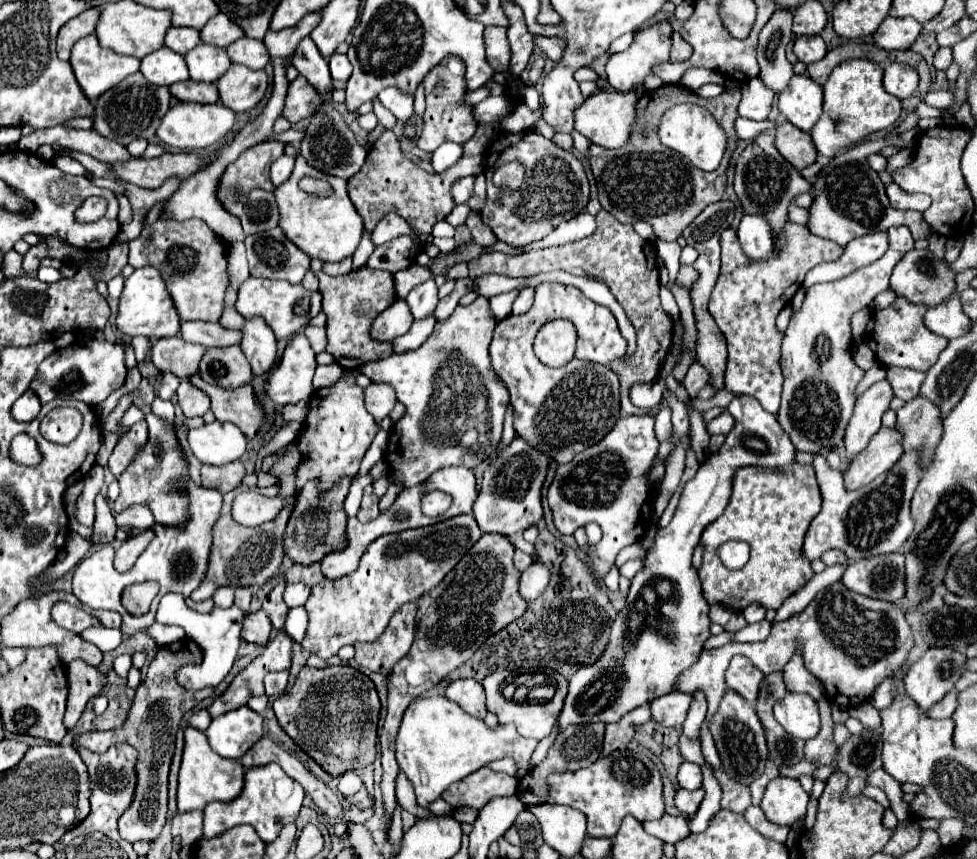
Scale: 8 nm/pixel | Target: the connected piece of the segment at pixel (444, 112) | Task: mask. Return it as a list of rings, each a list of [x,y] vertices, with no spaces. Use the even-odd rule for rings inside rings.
[[[450,56],[448,60],[444,60],[444,64],[438,64],[436,68],[432,68],[432,72],[428,72],[428,76],[424,78],[422,84],[426,94],[426,114],[422,118],[424,126],[418,138],[420,150],[434,152],[444,142],[466,144],[474,136],[478,122],[474,118],[474,106],[464,100],[468,94],[464,70],[466,70],[464,62],[458,56]]]

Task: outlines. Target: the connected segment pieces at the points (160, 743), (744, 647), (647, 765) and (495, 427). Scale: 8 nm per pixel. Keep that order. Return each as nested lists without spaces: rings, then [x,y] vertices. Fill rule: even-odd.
[[[184,638],[170,646],[158,648],[154,660],[148,666],[145,680],[136,690],[136,698],[130,708],[124,728],[108,730],[108,732],[91,731],[74,736],[73,744],[88,748],[92,752],[104,752],[116,742],[128,742],[130,746],[134,746],[138,750],[136,800],[132,802],[132,808],[128,808],[128,812],[124,812],[124,816],[120,818],[120,824],[118,824],[120,836],[128,842],[138,842],[138,840],[154,842],[158,838],[162,826],[166,824],[168,770],[170,770],[170,760],[174,754],[176,730],[178,730],[180,718],[186,714],[186,712],[182,712],[182,696],[184,696],[184,704],[198,704],[214,692],[214,688],[210,688],[210,686],[202,688],[202,690],[188,690],[188,688],[180,686],[178,678],[176,678],[176,670],[182,666],[188,666],[188,664],[200,664],[200,660],[202,660],[200,646],[196,642],[192,642],[190,638]]]
[[[854,592],[854,600],[838,600],[838,602],[810,602],[800,614],[784,622],[776,622],[772,626],[772,634],[756,644],[726,644],[722,648],[704,650],[700,660],[686,670],[680,680],[678,688],[682,692],[694,692],[696,688],[706,692],[708,711],[701,728],[701,747],[705,759],[713,766],[720,768],[721,759],[714,739],[709,730],[710,720],[720,706],[720,700],[726,690],[726,666],[734,654],[744,654],[746,658],[754,660],[754,664],[764,672],[778,672],[784,668],[786,660],[794,654],[796,646],[804,648],[804,666],[810,674],[814,674],[832,704],[850,706],[852,702],[864,702],[872,696],[878,684],[882,684],[894,672],[904,672],[908,666],[908,652],[914,646],[912,630],[906,622],[904,608],[900,604],[874,600],[868,596],[860,596]]]
[[[628,748],[616,750],[606,758],[598,758],[592,766],[576,770],[552,774],[548,778],[550,804],[564,804],[580,810],[588,818],[588,834],[592,838],[614,838],[624,816],[634,816],[640,822],[658,820],[664,816],[664,800],[662,800],[662,780],[656,764]]]
[[[480,296],[470,306],[456,306],[450,318],[436,322],[434,332],[420,348],[402,354],[392,352],[382,360],[372,360],[358,368],[372,382],[390,382],[396,398],[406,406],[406,414],[394,424],[394,432],[390,432],[386,454],[406,486],[426,480],[444,466],[462,464],[474,468],[500,446],[510,396],[504,384],[494,380],[488,352],[494,326],[488,300]],[[392,440],[400,458],[392,458]]]

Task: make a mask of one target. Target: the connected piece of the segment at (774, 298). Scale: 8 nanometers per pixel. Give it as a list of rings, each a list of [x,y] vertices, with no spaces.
[[[788,222],[784,228],[784,236],[786,246],[782,252],[774,252],[766,262],[752,264],[752,260],[744,256],[738,244],[736,230],[724,230],[720,236],[720,276],[708,302],[708,312],[716,320],[716,326],[722,330],[728,342],[728,366],[724,376],[724,388],[736,396],[746,394],[756,398],[772,414],[778,412],[784,380],[780,368],[784,334],[776,328],[776,316],[802,286],[804,276],[810,268],[814,268],[820,262],[838,260],[844,252],[844,248],[836,242],[814,236],[812,232],[808,232],[806,226],[800,224]]]

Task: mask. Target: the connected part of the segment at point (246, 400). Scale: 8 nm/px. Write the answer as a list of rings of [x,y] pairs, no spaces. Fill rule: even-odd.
[[[200,374],[188,376],[188,382],[210,396],[210,410],[214,412],[216,420],[236,424],[246,438],[254,438],[256,430],[264,424],[264,412],[256,404],[250,384],[244,384],[236,390],[224,390],[220,386],[206,384]]]

